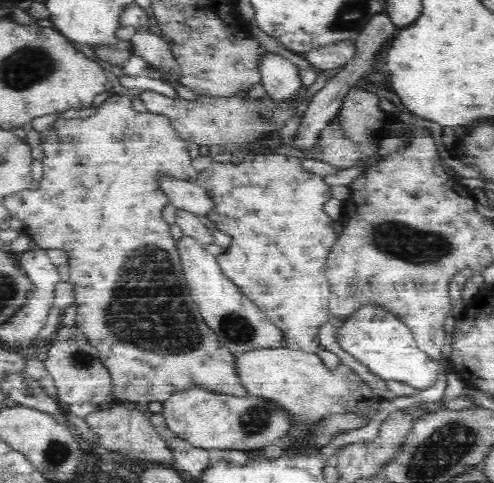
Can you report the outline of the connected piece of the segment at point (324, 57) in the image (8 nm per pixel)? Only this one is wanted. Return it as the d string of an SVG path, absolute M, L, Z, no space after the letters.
M336 40L330 44L324 44L320 48L308 51L306 60L320 71L342 67L356 56L358 44L356 40Z

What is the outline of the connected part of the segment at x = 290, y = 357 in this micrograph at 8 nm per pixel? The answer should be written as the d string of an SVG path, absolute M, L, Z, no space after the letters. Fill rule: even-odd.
M264 346L236 354L233 364L247 393L279 401L284 408L290 408L291 412L298 416L298 422L283 444L291 443L291 438L302 428L312 424L320 416L326 416L328 412L358 412L368 404L380 401L373 396L355 371L348 366L344 366L340 371L328 371L316 353L286 346Z

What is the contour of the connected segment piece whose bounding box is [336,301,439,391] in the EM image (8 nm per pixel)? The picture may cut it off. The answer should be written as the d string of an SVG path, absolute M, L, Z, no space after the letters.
M364 302L353 309L348 317L342 318L342 326L336 329L336 340L342 350L352 355L374 374L386 380L398 380L414 389L430 389L438 378L439 360L420 349L412 329L398 315L380 304Z

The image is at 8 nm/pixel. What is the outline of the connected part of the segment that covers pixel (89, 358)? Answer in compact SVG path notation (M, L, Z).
M58 324L55 334L56 342L48 351L45 366L53 376L60 402L68 405L88 401L98 405L112 400L110 373L98 359L100 353L95 347L92 347L87 334L80 329L80 326L66 328L62 324Z

